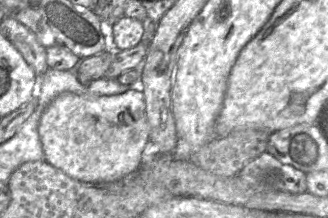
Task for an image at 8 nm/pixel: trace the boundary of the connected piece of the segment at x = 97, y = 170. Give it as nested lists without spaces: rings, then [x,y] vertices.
[[[131,88],[116,95],[62,92],[44,110],[38,127],[44,160],[86,184],[104,184],[135,171],[150,145],[144,93]]]

